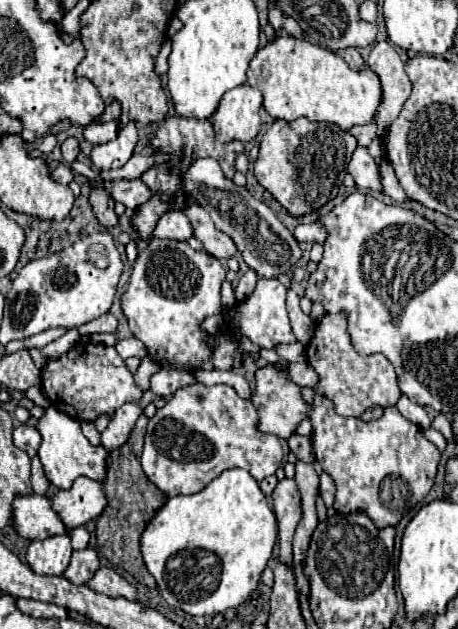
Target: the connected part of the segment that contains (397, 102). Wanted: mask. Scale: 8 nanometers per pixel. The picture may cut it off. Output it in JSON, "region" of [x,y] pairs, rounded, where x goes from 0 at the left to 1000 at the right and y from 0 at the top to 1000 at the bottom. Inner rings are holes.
{"region":[[[849,65],[819,68],[806,91],[801,107],[823,116],[832,129],[832,167],[823,176],[823,196],[828,211],[819,224],[806,231],[810,250],[832,259],[836,256],[836,215],[845,215],[845,196],[871,183],[884,157],[897,148],[897,129],[889,126],[889,116],[880,110],[880,97]]]}

